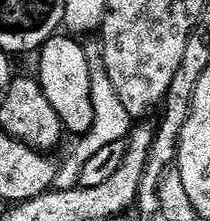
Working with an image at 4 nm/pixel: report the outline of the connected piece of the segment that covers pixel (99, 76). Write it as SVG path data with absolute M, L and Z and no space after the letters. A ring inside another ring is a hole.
M93 39L93 42L88 42L85 45L85 54L91 71L91 107L94 111L94 119L91 123L91 131L82 133L76 138L77 146L66 155L65 162L62 160L57 166L53 189L58 189L59 191L71 191L78 188L81 184L84 164L93 158L102 147L108 147L111 143L125 141L128 138L130 129L135 124L135 118L127 115L122 101L119 100L119 94L115 92L115 87L111 84L111 75L107 75L107 67L103 63L100 40Z

